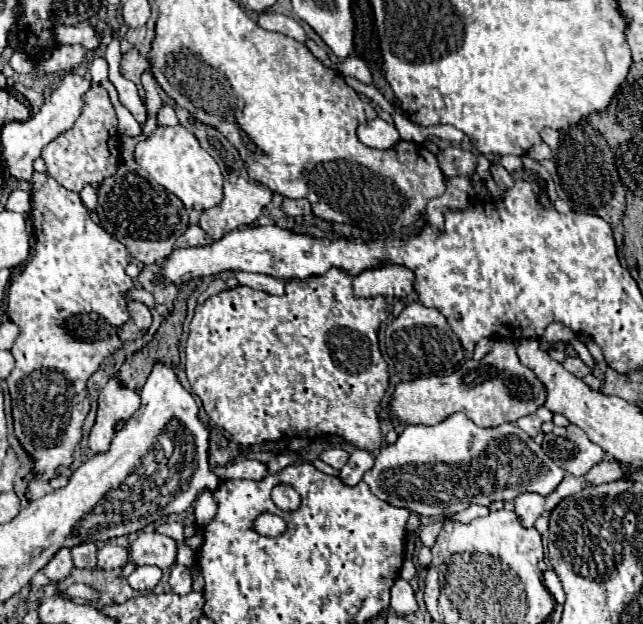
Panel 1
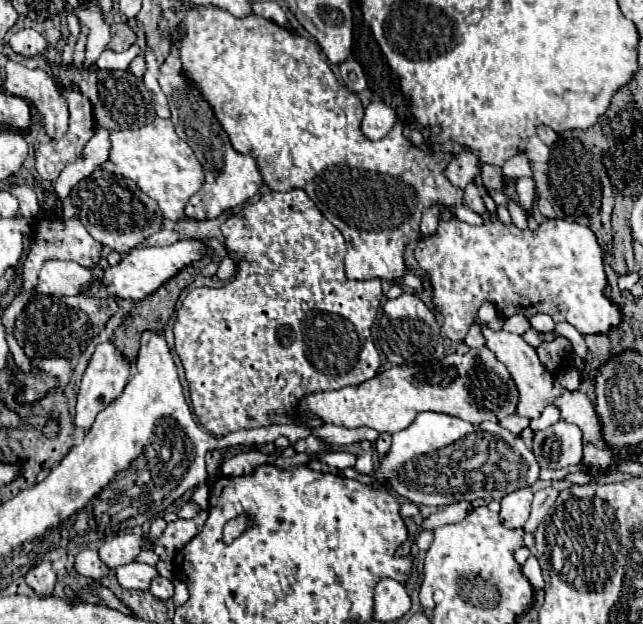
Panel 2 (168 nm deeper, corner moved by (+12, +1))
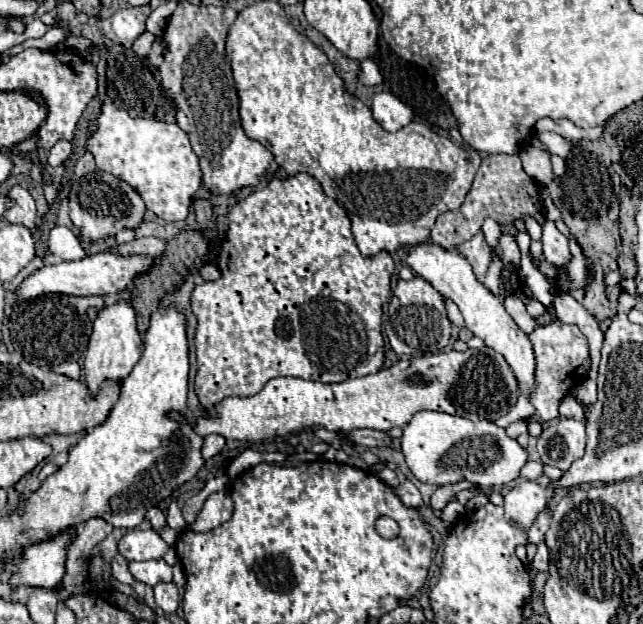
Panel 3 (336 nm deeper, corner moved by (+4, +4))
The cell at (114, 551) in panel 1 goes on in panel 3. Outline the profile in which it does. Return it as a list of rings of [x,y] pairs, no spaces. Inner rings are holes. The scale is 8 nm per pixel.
[[[132,530],[118,542],[118,552],[126,560],[154,560],[168,552],[168,544],[156,530]]]

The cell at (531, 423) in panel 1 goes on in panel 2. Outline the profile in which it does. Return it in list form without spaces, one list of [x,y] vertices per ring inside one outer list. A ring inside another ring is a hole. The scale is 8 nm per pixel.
[[[510,415],[510,417],[506,417],[504,421],[500,421],[500,425],[502,425],[504,429],[508,429],[510,433],[514,433],[514,435],[520,435],[520,431],[528,427],[528,423],[530,423],[530,419],[518,417],[518,415]]]

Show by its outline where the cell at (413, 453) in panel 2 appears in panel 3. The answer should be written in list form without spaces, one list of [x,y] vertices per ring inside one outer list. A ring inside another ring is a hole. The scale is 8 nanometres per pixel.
[[[416,412],[402,434],[402,454],[410,472],[424,484],[448,486],[470,482],[478,488],[504,486],[520,478],[522,466],[528,462],[528,452],[510,438],[504,428],[490,420],[472,422],[446,412]]]

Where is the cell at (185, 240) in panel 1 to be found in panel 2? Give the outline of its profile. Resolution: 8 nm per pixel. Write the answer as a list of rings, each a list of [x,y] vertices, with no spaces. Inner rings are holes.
[[[166,227],[166,229],[154,233],[152,237],[146,237],[146,239],[144,239],[144,245],[172,245],[172,243],[176,243],[178,239],[180,239],[178,233],[176,233],[172,227]]]

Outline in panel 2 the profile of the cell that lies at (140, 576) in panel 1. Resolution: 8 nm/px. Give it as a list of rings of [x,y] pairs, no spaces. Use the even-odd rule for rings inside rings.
[[[128,563],[128,565],[122,565],[120,569],[116,569],[116,579],[122,587],[126,589],[142,589],[146,591],[152,583],[152,579],[158,577],[158,571],[156,567],[150,567],[146,563]]]

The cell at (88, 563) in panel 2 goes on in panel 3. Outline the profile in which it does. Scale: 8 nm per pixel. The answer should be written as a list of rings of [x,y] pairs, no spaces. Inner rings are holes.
[[[116,554],[110,566],[112,566],[110,572],[112,572],[112,576],[114,576],[118,582],[122,582],[122,584],[134,584],[134,578],[132,578],[132,574],[130,574],[130,570],[128,570],[128,562],[126,562],[124,556]]]

